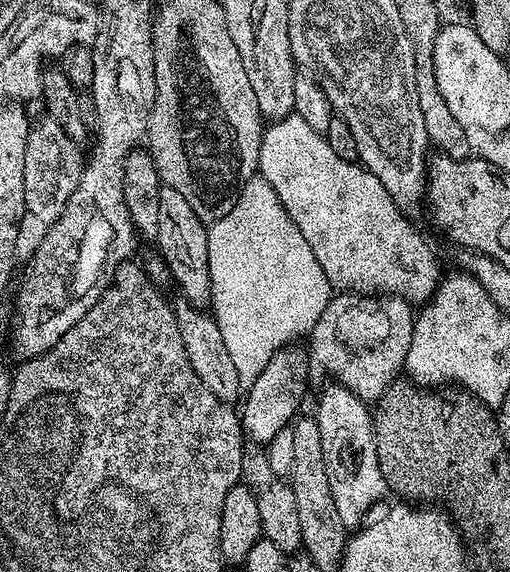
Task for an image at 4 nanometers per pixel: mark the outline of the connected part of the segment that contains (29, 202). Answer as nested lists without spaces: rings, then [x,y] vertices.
[[[48,115],[42,116],[38,125],[37,122],[30,124],[23,155],[23,199],[26,214],[42,221],[42,226],[55,224],[59,215],[63,215],[63,207],[67,207],[67,199],[71,199],[83,168],[81,152],[74,141],[67,139],[63,127]]]

